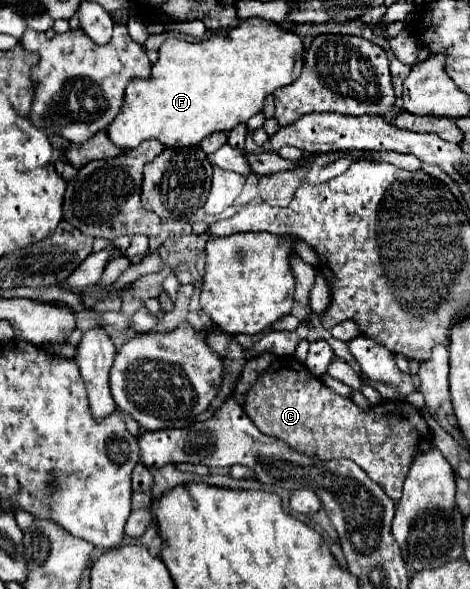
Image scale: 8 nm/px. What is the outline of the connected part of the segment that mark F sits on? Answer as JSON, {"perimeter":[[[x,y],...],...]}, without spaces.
{"perimeter":[[[248,18],[240,26],[230,28],[226,34],[214,34],[202,42],[186,42],[180,38],[168,38],[160,50],[158,60],[152,66],[148,78],[134,78],[126,86],[124,106],[120,114],[108,124],[106,134],[118,148],[130,150],[144,140],[160,140],[166,148],[194,146],[214,132],[230,132],[238,124],[246,124],[250,116],[262,110],[266,94],[276,88],[292,84],[302,70],[302,40],[262,18]]]}

